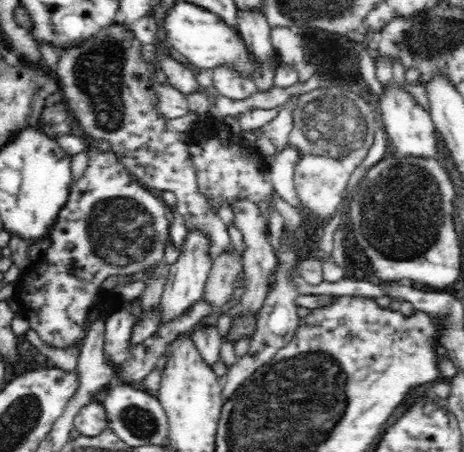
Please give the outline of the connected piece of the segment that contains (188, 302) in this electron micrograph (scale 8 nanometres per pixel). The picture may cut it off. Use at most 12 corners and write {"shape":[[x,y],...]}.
{"shape":[[188,228],[158,305],[160,324],[202,298],[214,258]]}

